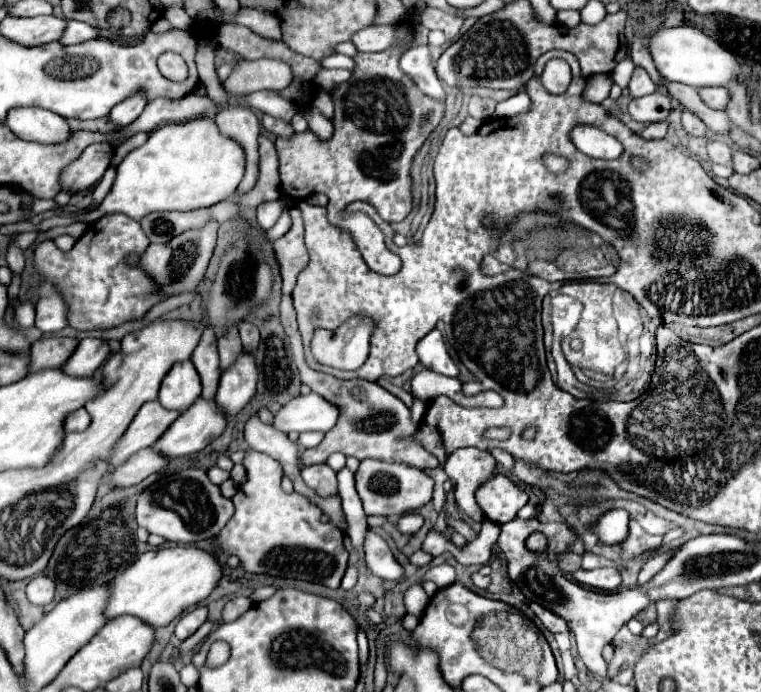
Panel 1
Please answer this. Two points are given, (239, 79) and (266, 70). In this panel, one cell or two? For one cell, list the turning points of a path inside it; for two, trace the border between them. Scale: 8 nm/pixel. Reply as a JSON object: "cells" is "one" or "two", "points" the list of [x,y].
{"cells":"one","points":[[253,73]]}

